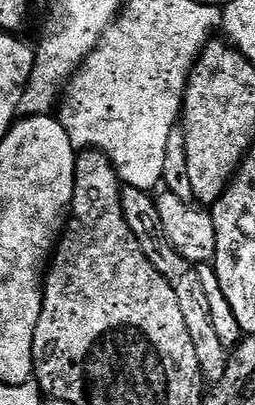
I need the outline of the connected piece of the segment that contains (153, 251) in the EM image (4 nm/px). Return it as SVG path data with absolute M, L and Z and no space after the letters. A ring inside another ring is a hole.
M124 187L120 193L122 213L126 217L126 225L130 225L130 233L142 245L142 253L146 253L146 261L166 277L170 289L174 289L174 297L178 297L178 305L182 308L182 318L186 320L186 329L190 332L190 341L194 341L194 354L198 357L198 369L205 384L211 385L222 381L226 374L226 365L230 348L222 345L218 332L214 330L214 321L210 321L210 297L206 297L206 288L202 286L200 267L186 261L174 245L170 245L170 237L166 237L166 229L162 229L162 216L158 213L158 205L153 192Z

